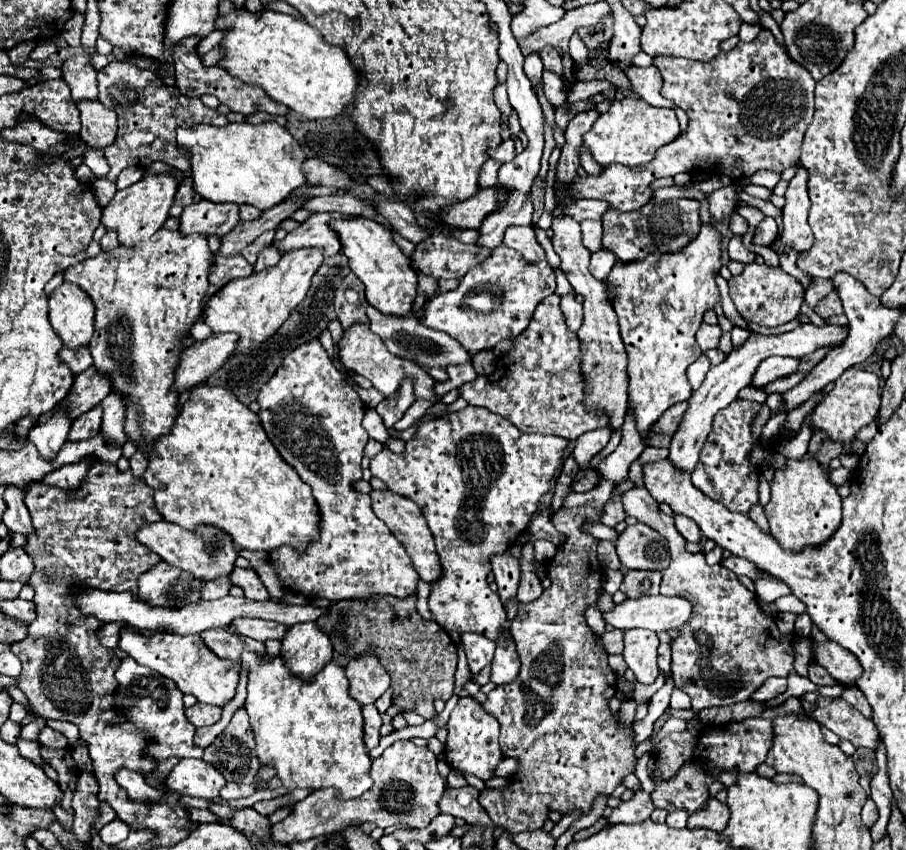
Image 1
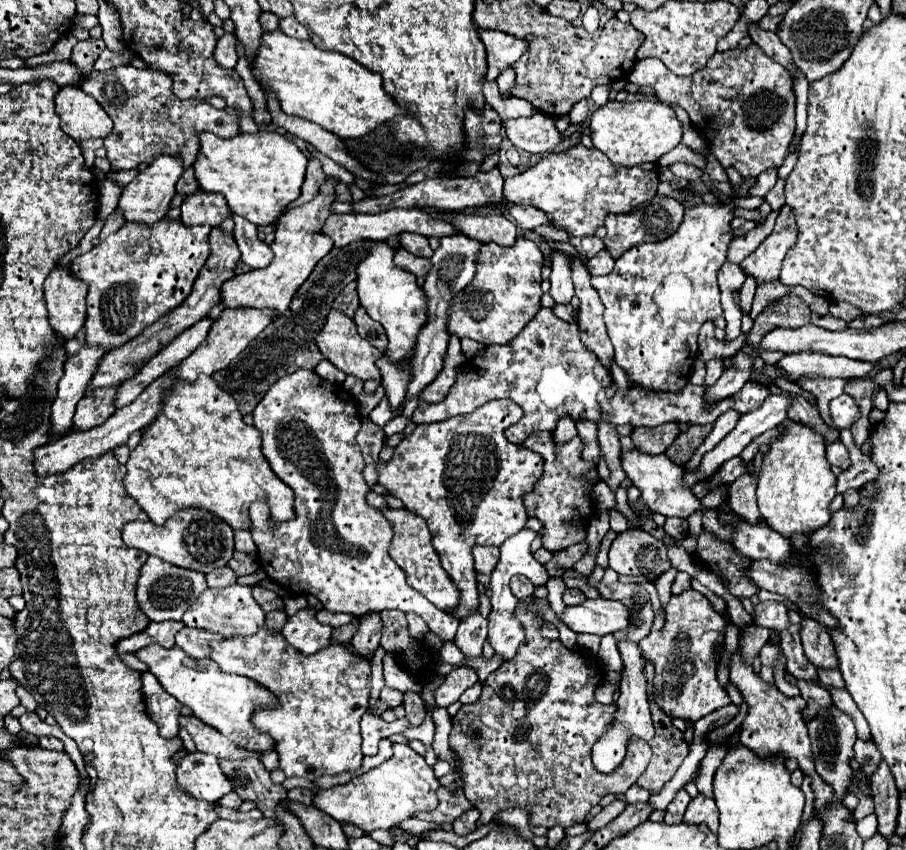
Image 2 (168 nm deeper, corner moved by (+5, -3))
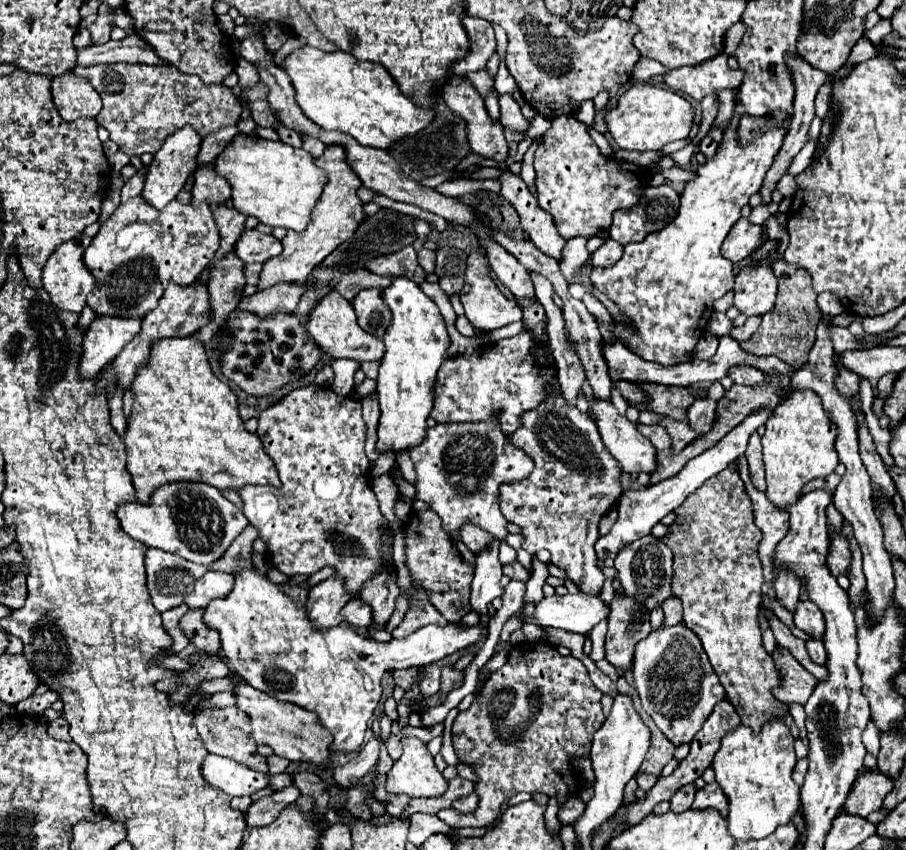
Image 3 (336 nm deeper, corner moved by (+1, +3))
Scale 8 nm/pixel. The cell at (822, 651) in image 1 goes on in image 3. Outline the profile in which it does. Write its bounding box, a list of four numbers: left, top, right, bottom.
[793,600,825,638]

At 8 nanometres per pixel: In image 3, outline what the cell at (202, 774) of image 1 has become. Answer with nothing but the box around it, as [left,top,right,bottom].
[203,754,269,796]

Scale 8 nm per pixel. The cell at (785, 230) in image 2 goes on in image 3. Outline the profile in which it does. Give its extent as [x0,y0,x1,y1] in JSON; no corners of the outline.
[733,260,777,316]

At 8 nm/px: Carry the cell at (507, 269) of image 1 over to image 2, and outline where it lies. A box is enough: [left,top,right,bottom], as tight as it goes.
[447,238,543,346]

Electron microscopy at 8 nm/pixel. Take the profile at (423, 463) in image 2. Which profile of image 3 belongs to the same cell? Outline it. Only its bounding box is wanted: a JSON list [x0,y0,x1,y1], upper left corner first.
[409,424,533,540]

